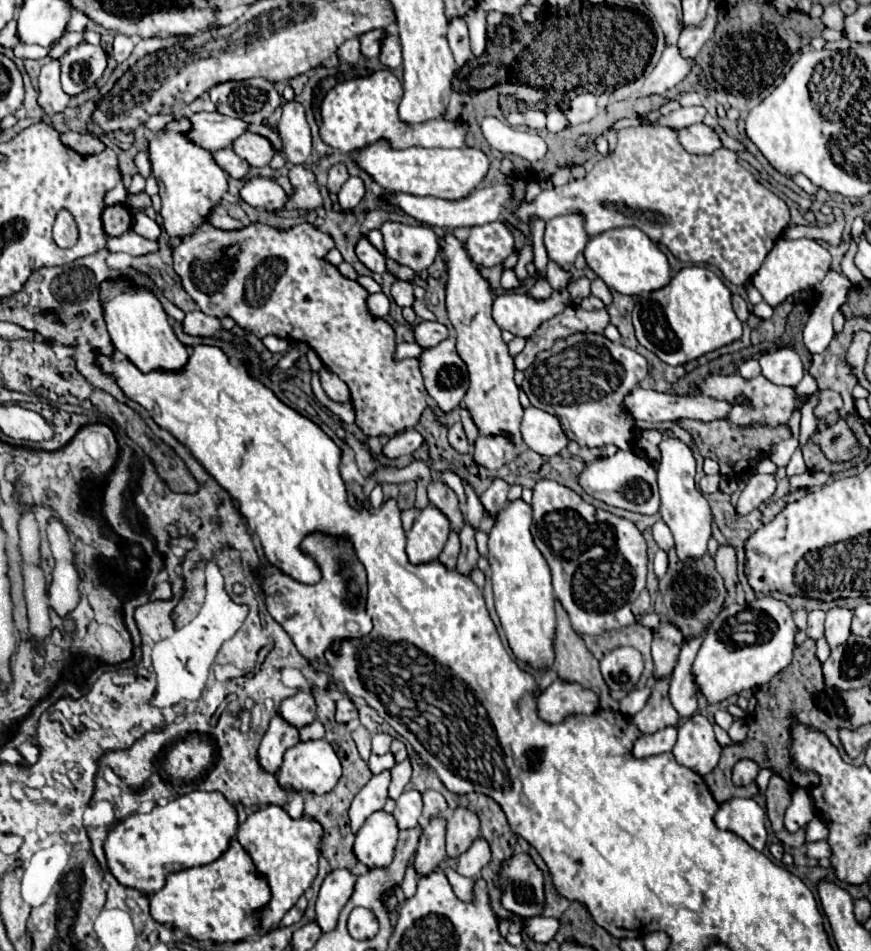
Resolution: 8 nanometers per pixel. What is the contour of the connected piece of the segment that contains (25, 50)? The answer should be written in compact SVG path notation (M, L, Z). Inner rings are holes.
M18 43L14 47L14 55L20 57L20 59L42 59L42 57L48 55L48 51L53 47L53 45L46 48L40 47L40 45L24 45L24 43Z

